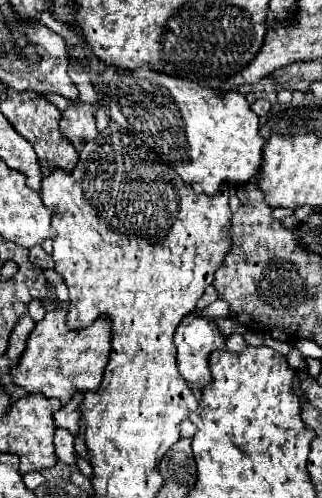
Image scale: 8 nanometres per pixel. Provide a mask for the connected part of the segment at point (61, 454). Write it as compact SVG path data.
M56 430L54 434L54 448L56 458L68 466L76 464L76 452L74 452L74 436L66 430Z

